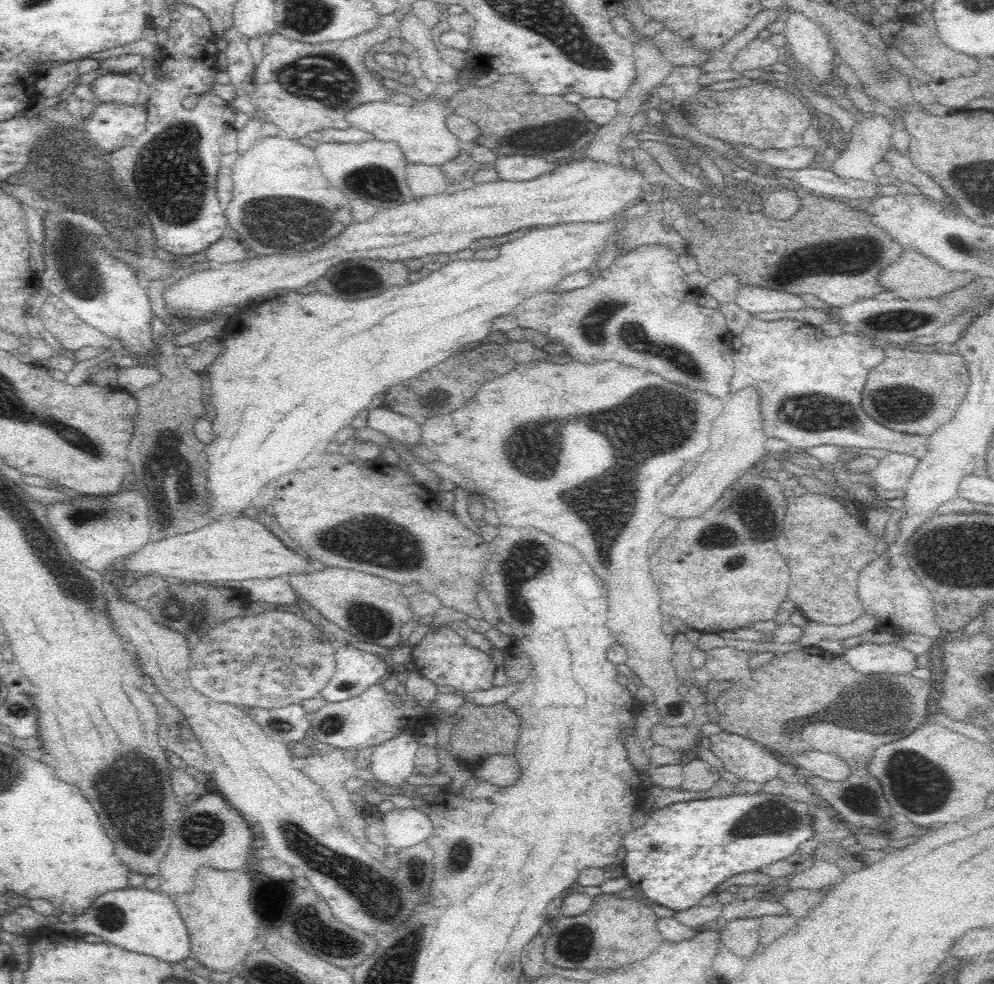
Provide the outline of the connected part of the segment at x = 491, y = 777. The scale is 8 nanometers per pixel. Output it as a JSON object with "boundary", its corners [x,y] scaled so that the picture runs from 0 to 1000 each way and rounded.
{"boundary":[[[516,766],[490,768],[476,783],[476,788],[480,793],[489,793],[499,799],[519,797],[523,787],[523,777]]]}

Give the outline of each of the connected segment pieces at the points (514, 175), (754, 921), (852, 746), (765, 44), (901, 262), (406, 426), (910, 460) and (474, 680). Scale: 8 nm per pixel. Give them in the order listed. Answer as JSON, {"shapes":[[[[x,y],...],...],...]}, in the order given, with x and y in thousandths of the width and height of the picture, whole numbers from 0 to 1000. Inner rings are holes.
{"shapes":[[[[502,159],[495,171],[503,183],[535,183],[547,175],[555,175],[560,167],[553,167],[541,159]]],[[[740,933],[731,936],[722,946],[723,960],[728,960],[740,972],[755,972],[764,963],[766,933]]],[[[737,657],[718,659],[711,663],[709,680],[714,689],[737,693],[726,707],[721,709],[721,736],[726,743],[764,753],[777,763],[782,763],[788,771],[805,766],[807,762],[813,761],[813,756],[817,756],[817,760],[841,766],[842,769],[855,774],[855,778],[859,776],[859,772],[876,772],[873,754],[881,754],[883,760],[885,756],[915,746],[932,732],[932,713],[934,709],[939,711],[939,707],[934,705],[936,701],[941,703],[941,699],[936,697],[942,697],[941,691],[921,689],[915,685],[861,685],[853,679],[853,674],[846,666],[840,666],[822,657],[791,664],[783,663],[777,673],[761,680],[753,678],[753,670],[752,662]],[[779,681],[781,703],[775,703],[775,695],[779,695]],[[861,724],[865,724],[865,728],[861,728]],[[809,728],[813,728],[813,748],[809,748],[809,740],[805,744],[787,744],[785,734]]],[[[762,38],[740,53],[733,71],[748,73],[766,67],[777,67],[783,63],[783,60],[784,51],[779,49],[773,40],[766,41]]],[[[909,256],[901,266],[897,266],[895,270],[891,270],[885,280],[883,288],[888,295],[888,301],[901,301],[903,305],[948,305],[955,297],[962,293],[971,292],[976,289],[983,280],[978,276],[954,276],[948,274],[944,268],[940,268],[938,264],[932,264],[930,260],[926,260],[924,256]],[[895,295],[895,297],[891,297]]],[[[386,413],[373,414],[368,434],[384,439],[404,451],[419,451],[423,447],[423,432],[409,423],[394,419]]],[[[895,458],[884,466],[883,474],[875,479],[875,483],[887,498],[907,498],[924,470],[918,462]]],[[[453,637],[441,638],[431,642],[421,657],[416,657],[419,683],[438,696],[456,697],[463,705],[491,701],[495,699],[497,683],[501,677],[495,672],[492,664],[485,663],[469,652]]]]}

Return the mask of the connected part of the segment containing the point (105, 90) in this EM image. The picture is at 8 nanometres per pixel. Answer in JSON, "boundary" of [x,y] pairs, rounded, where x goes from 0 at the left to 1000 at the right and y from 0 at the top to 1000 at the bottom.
{"boundary":[[[109,72],[102,76],[91,84],[91,91],[99,104],[133,106],[139,100],[141,83],[129,79],[126,74]]]}

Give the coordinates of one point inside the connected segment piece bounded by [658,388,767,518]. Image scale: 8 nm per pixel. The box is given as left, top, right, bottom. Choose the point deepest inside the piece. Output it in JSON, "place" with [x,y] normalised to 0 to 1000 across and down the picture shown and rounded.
{"place":[742,449]}

